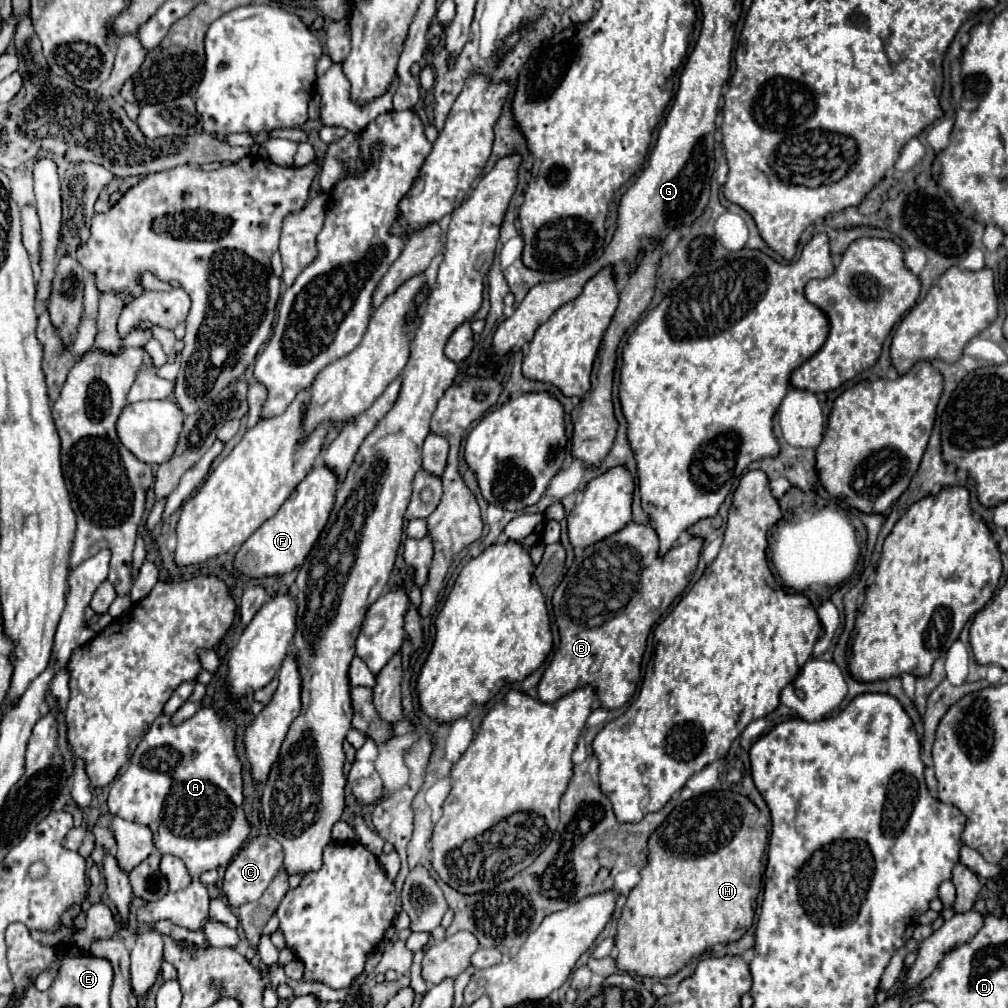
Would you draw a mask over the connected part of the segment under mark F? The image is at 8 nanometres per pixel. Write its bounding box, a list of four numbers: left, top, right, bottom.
[234,465,338,577]

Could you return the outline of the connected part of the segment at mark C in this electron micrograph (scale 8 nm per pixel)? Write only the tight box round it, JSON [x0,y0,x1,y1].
[224,835,284,907]

